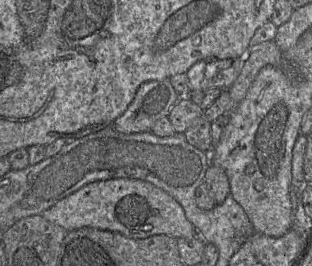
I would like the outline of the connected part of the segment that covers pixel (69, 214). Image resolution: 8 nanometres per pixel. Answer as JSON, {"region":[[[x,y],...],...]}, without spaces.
{"region":[[[117,178],[89,183],[41,215],[67,231],[91,227],[138,239],[159,234],[169,235],[175,239],[198,236],[196,228],[187,219],[179,202],[161,188],[138,179]]]}

